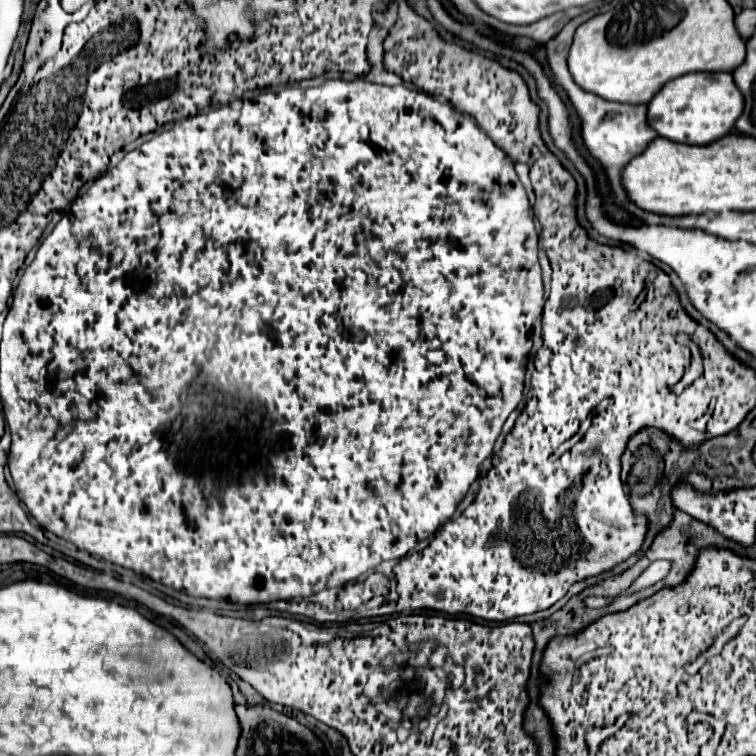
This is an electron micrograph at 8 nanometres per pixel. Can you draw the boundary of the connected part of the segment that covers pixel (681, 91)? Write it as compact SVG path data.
M687 73L665 83L655 99L651 99L647 105L647 123L659 133L659 137L669 141L707 145L727 135L741 111L743 95L739 95L731 73Z

